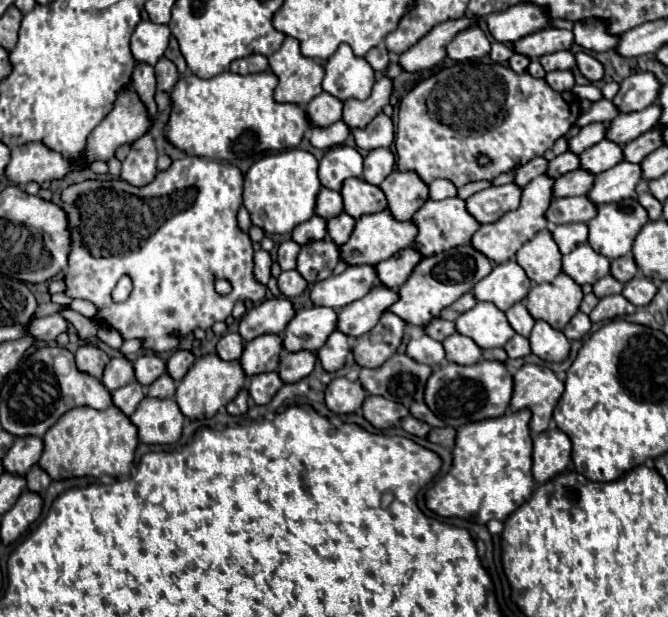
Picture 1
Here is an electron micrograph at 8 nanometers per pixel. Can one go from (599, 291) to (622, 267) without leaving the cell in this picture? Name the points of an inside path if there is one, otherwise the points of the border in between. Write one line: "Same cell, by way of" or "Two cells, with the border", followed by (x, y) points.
Two cells, with the border (610, 274), (612, 274), (618, 281), (620, 281), (620, 283), (624, 284)

